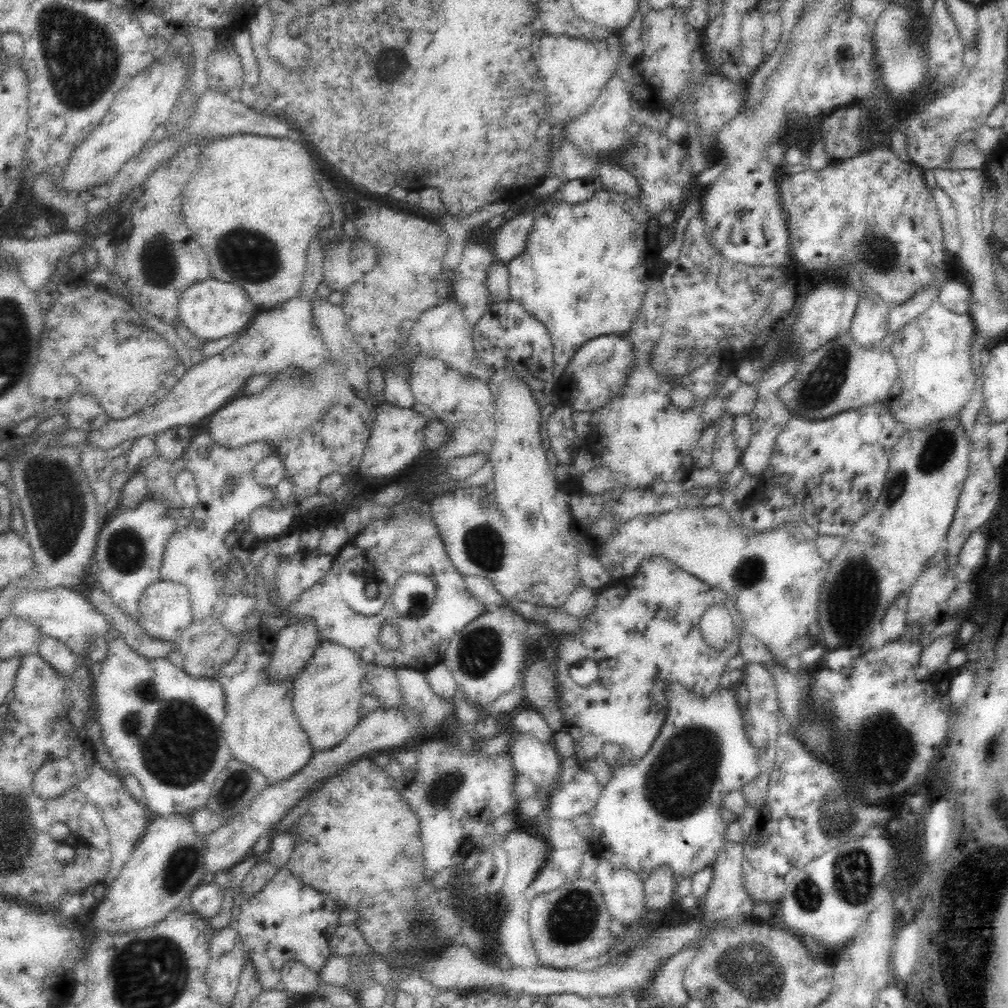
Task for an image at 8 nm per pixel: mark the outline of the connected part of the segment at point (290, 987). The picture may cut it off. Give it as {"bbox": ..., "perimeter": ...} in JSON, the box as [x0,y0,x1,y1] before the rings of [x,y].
{"bbox":[281,960,320,997],"perimeter":[[[297,960],[286,962],[281,980],[284,989],[295,997],[316,997],[320,982],[316,971]]]}

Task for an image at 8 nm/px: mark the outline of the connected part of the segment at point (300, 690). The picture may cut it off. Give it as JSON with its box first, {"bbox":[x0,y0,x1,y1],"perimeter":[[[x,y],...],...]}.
{"bbox":[293,641,366,751],"perimeter":[[[322,641],[314,654],[303,666],[302,672],[293,680],[293,711],[304,733],[308,735],[310,744],[315,751],[334,748],[358,724],[363,712],[361,702],[366,694],[366,663],[349,648],[330,641]]]}

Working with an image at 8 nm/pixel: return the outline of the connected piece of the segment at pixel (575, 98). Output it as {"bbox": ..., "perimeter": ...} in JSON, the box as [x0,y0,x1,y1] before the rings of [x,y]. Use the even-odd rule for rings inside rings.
{"bbox":[532,32,622,129],"perimeter":[[[543,32],[534,34],[532,38],[532,56],[534,64],[538,66],[538,74],[542,76],[542,84],[546,84],[548,104],[548,120],[557,129],[561,124],[582,116],[600,96],[602,89],[616,72],[622,45],[617,33],[606,32],[602,36],[585,39],[571,38],[566,35],[550,35]],[[616,34],[616,36],[610,36]]]}

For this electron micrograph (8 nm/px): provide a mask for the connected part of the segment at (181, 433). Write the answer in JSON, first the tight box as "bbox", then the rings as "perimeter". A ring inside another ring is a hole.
{"bbox":[154,426,196,465],"perimeter":[[[173,426],[163,430],[154,438],[155,452],[179,465],[181,456],[185,448],[188,448],[196,430],[189,426]]]}

